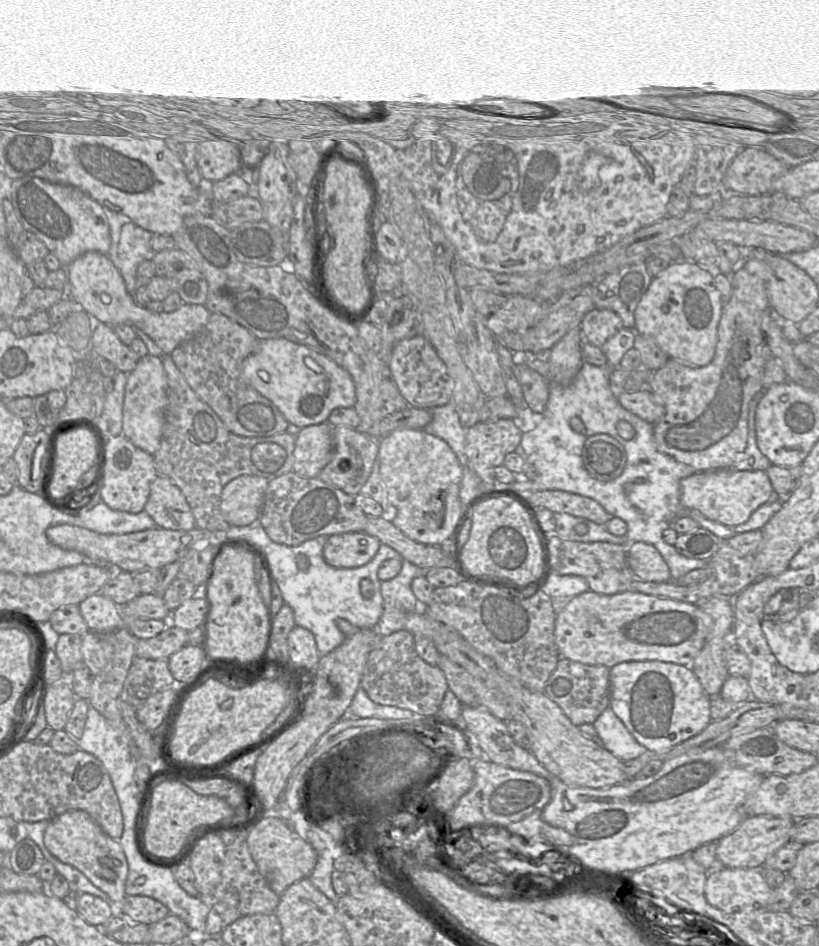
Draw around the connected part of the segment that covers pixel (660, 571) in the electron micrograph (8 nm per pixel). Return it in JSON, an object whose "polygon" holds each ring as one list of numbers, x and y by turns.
{"polygon":[[629,543,627,563,636,579,656,583,672,581,668,565,659,551,651,544]]}

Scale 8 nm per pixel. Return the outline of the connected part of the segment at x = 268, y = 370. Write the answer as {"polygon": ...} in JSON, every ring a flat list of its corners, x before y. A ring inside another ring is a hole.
{"polygon":[[285,338,259,340,255,352,242,362,242,375,248,384,277,407,288,423,300,428,326,422,332,410,353,407,356,401,354,382,345,369,314,348]]}

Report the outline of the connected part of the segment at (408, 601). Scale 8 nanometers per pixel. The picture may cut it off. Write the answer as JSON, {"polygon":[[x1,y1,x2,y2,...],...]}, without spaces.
{"polygon":[[402,559,400,572,390,580,381,581,383,613,376,625,378,636,404,630,406,614,417,612,424,607,413,594,411,582,425,571]]}

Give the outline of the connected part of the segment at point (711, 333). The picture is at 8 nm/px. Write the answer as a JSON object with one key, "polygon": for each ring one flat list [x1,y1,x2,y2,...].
{"polygon":[[679,260,670,263,659,275,653,277,634,311,636,334,653,340,669,358,690,367,705,366,712,361,715,355,717,330,723,304,721,293,715,287,711,271,692,261]]}

